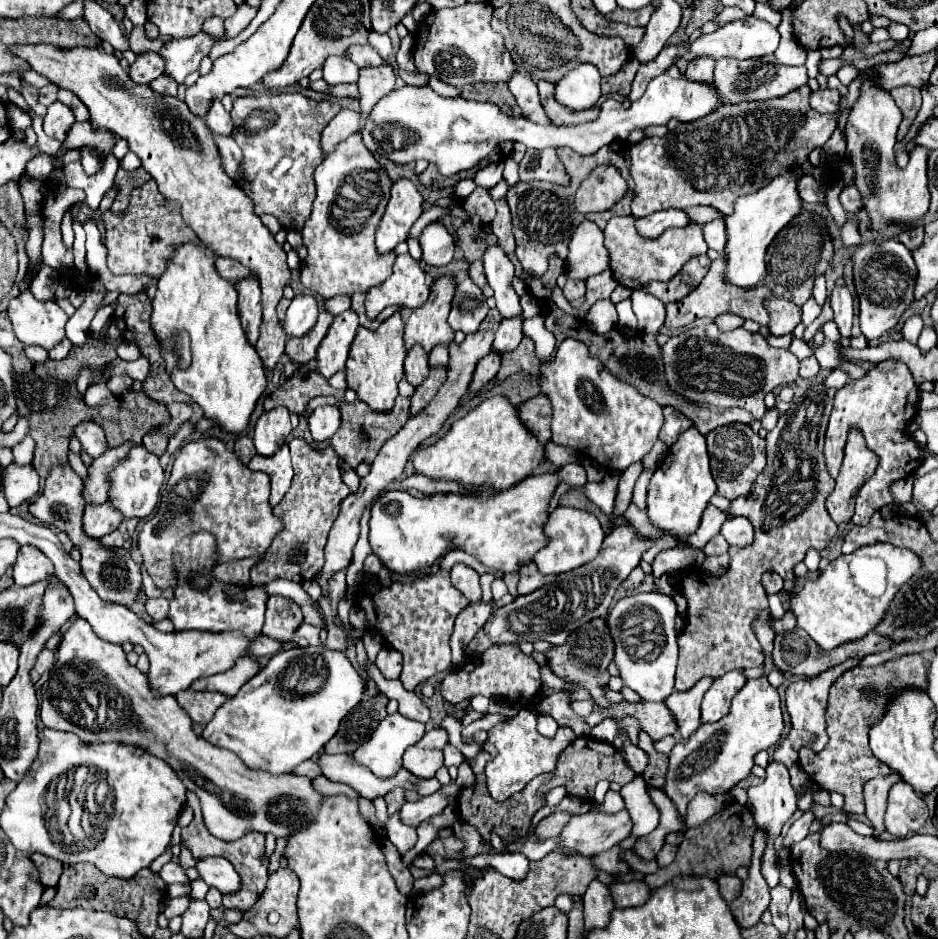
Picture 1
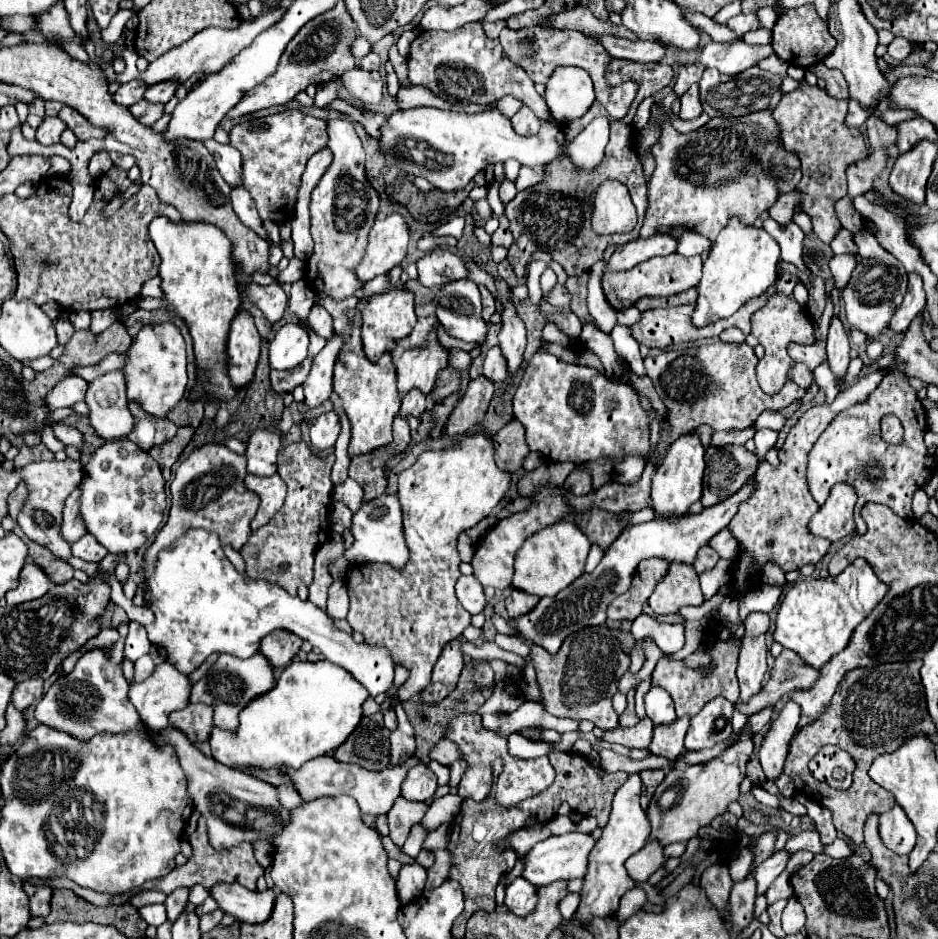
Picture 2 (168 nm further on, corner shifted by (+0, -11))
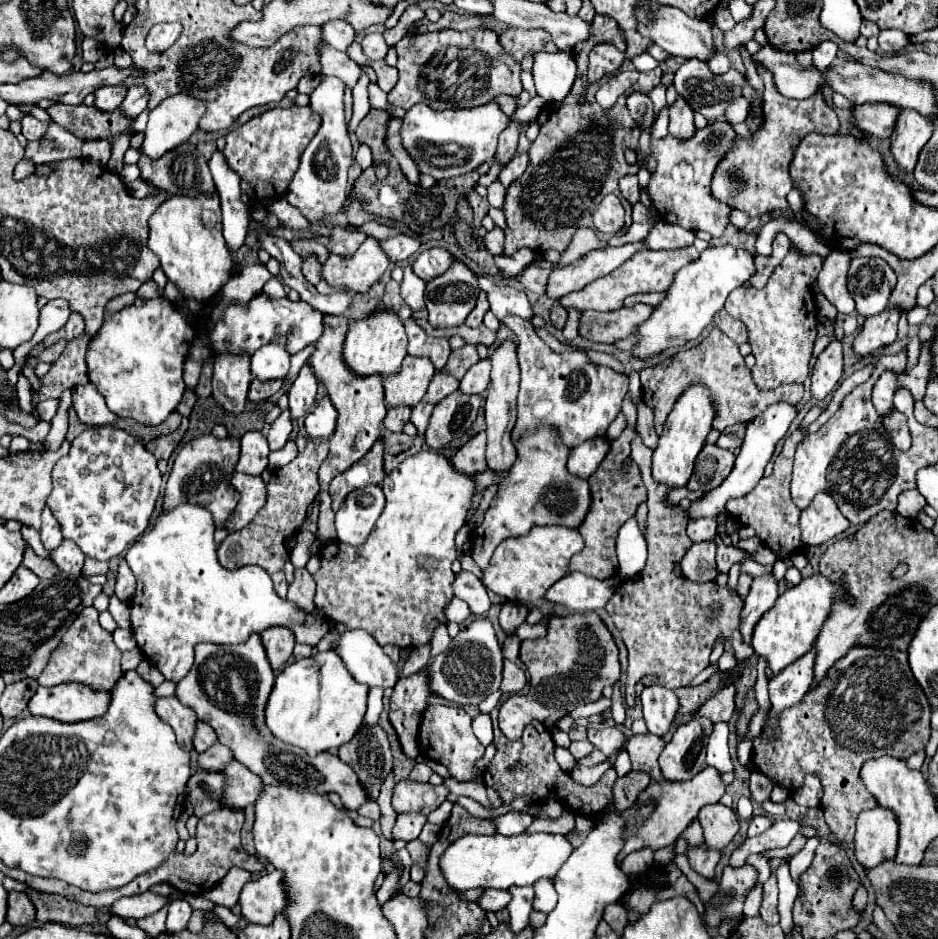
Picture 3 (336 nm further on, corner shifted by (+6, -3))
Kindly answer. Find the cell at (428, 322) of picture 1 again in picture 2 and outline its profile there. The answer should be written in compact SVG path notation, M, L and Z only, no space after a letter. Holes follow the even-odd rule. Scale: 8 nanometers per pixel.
M429 333L429 345L425 349L409 349L395 361L397 391L403 397L411 389L419 389L429 395L437 371L449 365L449 351L437 343L437 333Z

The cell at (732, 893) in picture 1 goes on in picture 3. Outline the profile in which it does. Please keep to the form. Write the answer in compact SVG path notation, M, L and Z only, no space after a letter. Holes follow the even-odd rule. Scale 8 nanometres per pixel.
M701 845L701 847L695 847L695 849L687 851L687 855L689 855L691 867L699 875L703 875L705 879L715 879L715 867L721 859L719 851L709 851L709 849L705 849L705 845Z

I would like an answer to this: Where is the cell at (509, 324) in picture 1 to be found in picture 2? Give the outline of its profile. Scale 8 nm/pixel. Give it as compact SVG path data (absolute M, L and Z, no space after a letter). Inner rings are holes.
M499 347L489 349L485 363L483 363L483 375L491 383L501 383L507 379L507 363L503 363L503 355L499 355Z

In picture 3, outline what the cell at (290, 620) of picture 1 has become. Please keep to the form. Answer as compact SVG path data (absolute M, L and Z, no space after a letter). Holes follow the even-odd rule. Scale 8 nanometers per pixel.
M269 627L261 633L261 641L267 651L267 659L269 659L271 667L277 671L291 657L293 645L295 645L295 635L289 627Z

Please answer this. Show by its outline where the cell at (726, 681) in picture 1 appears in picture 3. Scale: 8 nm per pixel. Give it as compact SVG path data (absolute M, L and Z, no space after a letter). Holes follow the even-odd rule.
M693 715L689 723L683 723L675 729L673 739L665 745L659 757L659 765L665 779L691 779L705 767L705 751L711 731L713 721L701 715Z

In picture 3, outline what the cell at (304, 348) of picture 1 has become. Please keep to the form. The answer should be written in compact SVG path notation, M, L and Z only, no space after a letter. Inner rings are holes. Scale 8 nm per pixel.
M259 379L251 381L251 389L249 389L249 401L261 401L271 397L273 393L277 393L283 387L283 379L273 379L269 383L261 383Z

